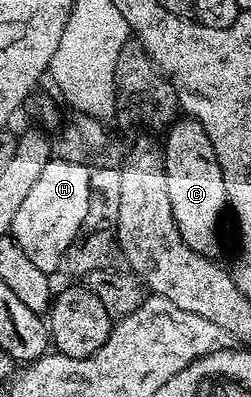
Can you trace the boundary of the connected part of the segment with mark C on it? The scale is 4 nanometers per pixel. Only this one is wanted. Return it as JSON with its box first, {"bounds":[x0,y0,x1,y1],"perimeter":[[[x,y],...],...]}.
{"bounds":[162,116,229,260],"perimeter":[[[187,116],[177,117],[166,131],[168,139],[162,142],[166,188],[170,192],[170,208],[174,208],[174,220],[182,240],[194,252],[216,260],[220,254],[220,217],[229,209],[226,184],[218,156],[210,144],[210,136],[198,124],[198,120]]]}

